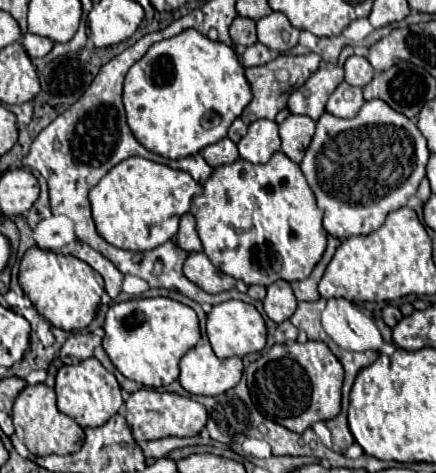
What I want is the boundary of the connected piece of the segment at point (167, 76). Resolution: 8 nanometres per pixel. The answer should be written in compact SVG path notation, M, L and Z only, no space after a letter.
M195 29L151 45L127 71L123 87L129 129L145 149L165 159L189 157L223 139L249 101L251 89L235 51Z

